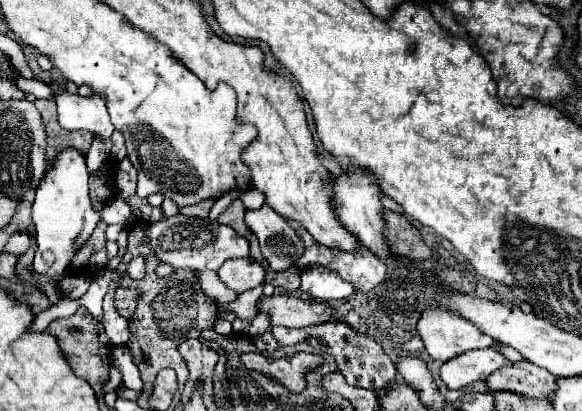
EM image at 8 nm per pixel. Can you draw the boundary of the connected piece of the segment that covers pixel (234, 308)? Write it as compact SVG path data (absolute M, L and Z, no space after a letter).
M262 286L254 288L254 290L246 290L242 294L238 294L238 298L234 302L228 304L218 304L218 312L222 314L234 314L240 320L252 322L256 318L256 310L254 310L254 300L258 300L262 296Z

